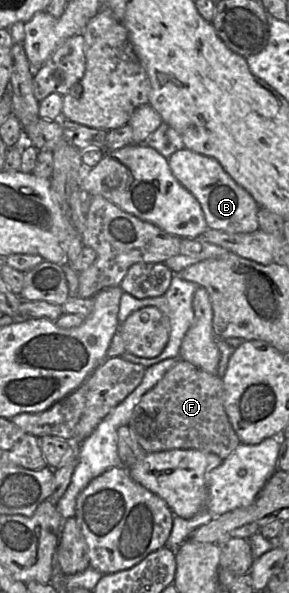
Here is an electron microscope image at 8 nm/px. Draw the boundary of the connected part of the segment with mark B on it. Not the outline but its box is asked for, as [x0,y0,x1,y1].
[168,147,259,233]

